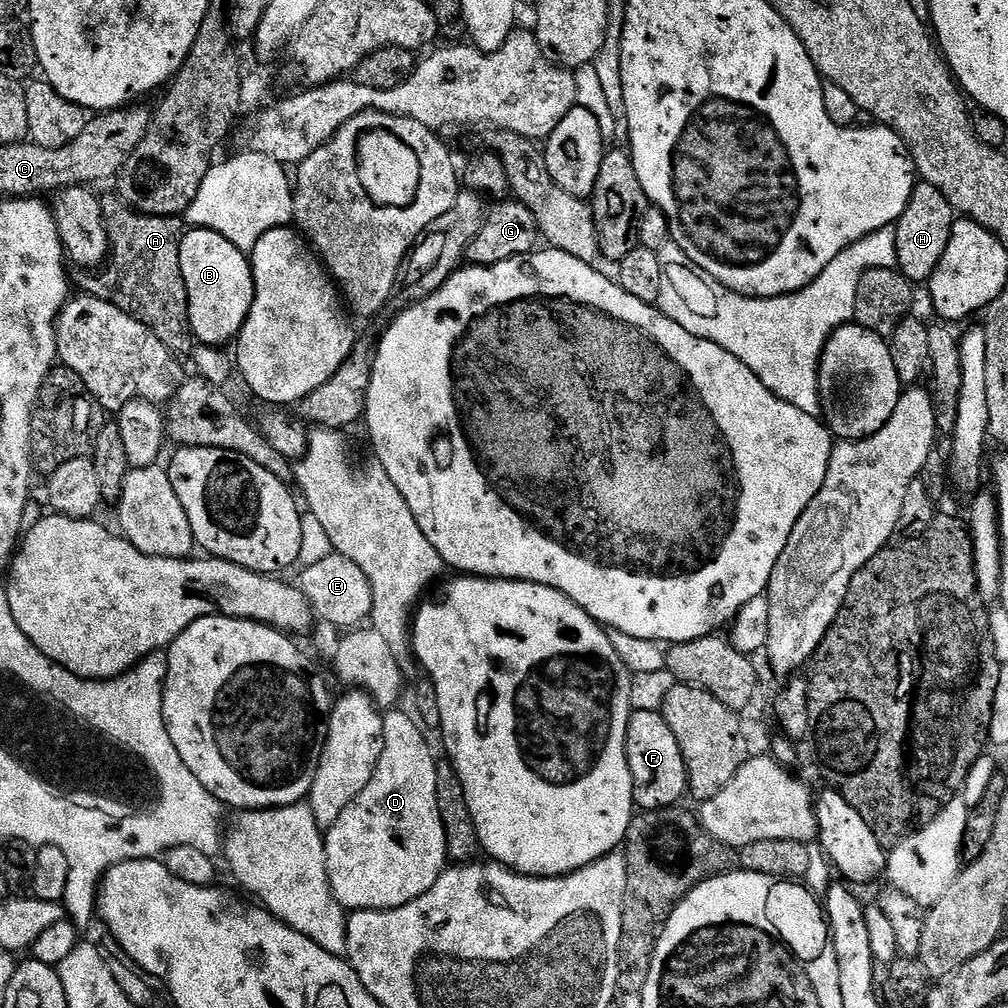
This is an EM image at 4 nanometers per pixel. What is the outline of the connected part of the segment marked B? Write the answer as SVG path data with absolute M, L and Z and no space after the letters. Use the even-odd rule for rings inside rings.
M189 227L182 238L180 265L182 266L182 278L186 282L188 317L193 337L204 346L224 346L227 340L235 341L240 331L244 329L244 323L248 320L252 303L256 297L249 257L240 252L238 246L234 246L234 242L230 242L222 234L209 228Z

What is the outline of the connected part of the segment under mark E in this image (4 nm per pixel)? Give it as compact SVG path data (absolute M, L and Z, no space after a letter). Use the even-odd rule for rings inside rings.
M339 554L322 558L322 562L314 562L303 569L298 587L305 598L312 604L313 613L320 616L328 624L340 630L352 630L363 625L372 614L371 584L366 574L350 560Z

